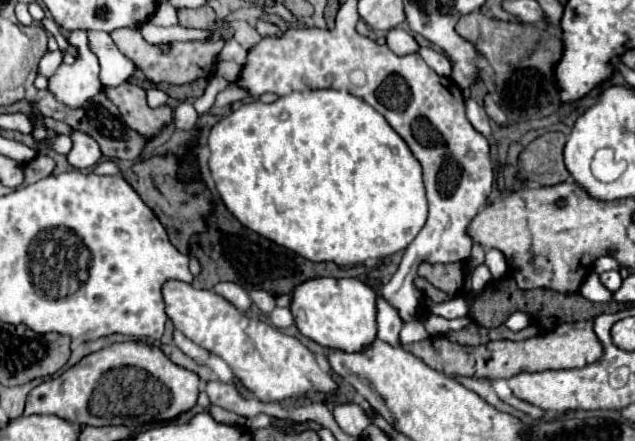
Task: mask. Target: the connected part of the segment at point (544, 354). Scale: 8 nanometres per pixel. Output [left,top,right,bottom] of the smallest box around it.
[410,320,604,382]

